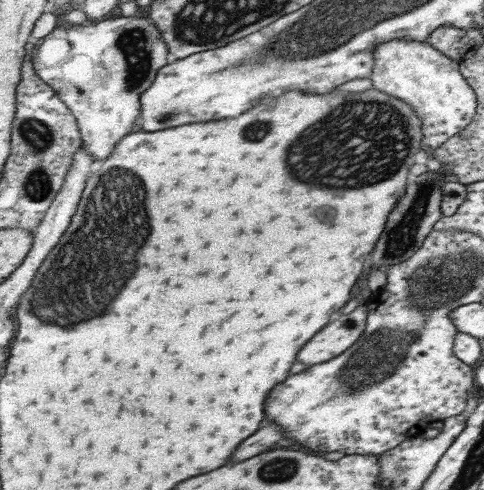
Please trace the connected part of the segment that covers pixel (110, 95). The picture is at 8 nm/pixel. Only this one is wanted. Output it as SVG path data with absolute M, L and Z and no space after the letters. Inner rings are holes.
M118 16L92 24L71 25L65 22L36 45L33 56L35 70L51 85L79 122L84 149L94 160L105 161L116 145L138 128L142 115L142 97L155 83L160 69L172 60L169 48L153 19L142 16Z

